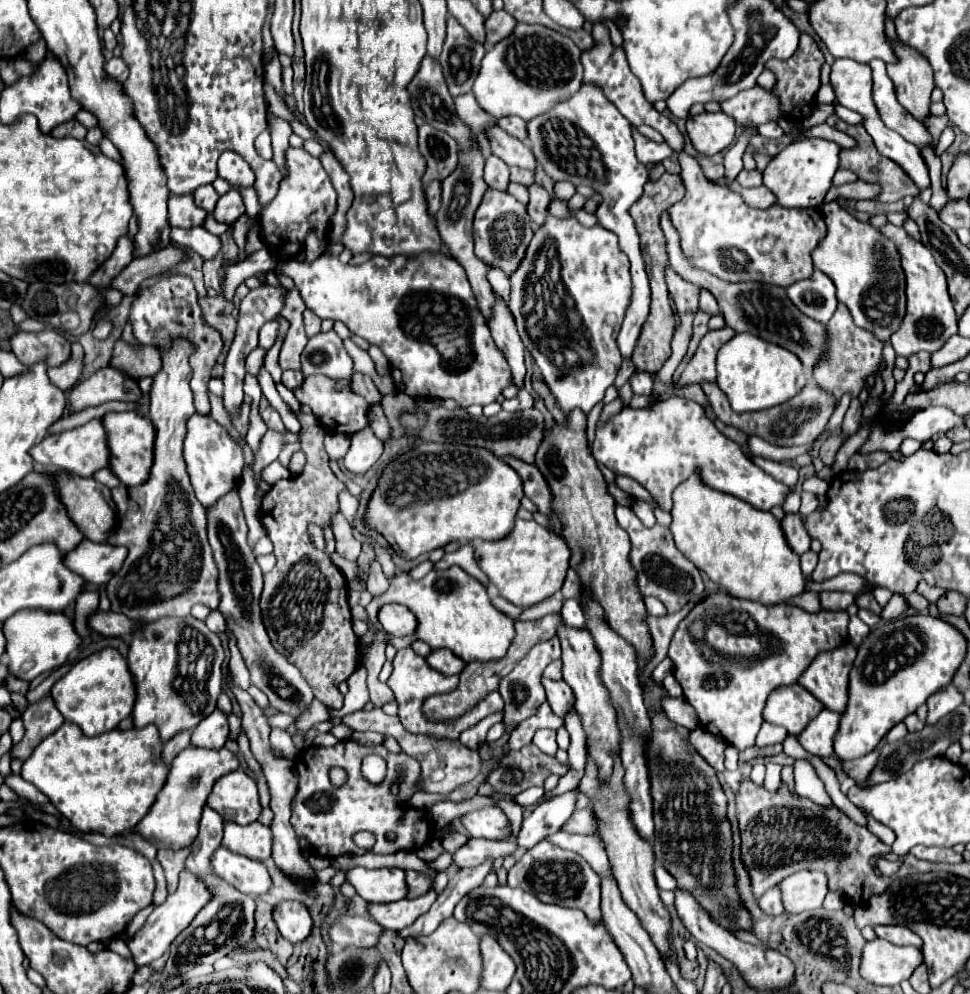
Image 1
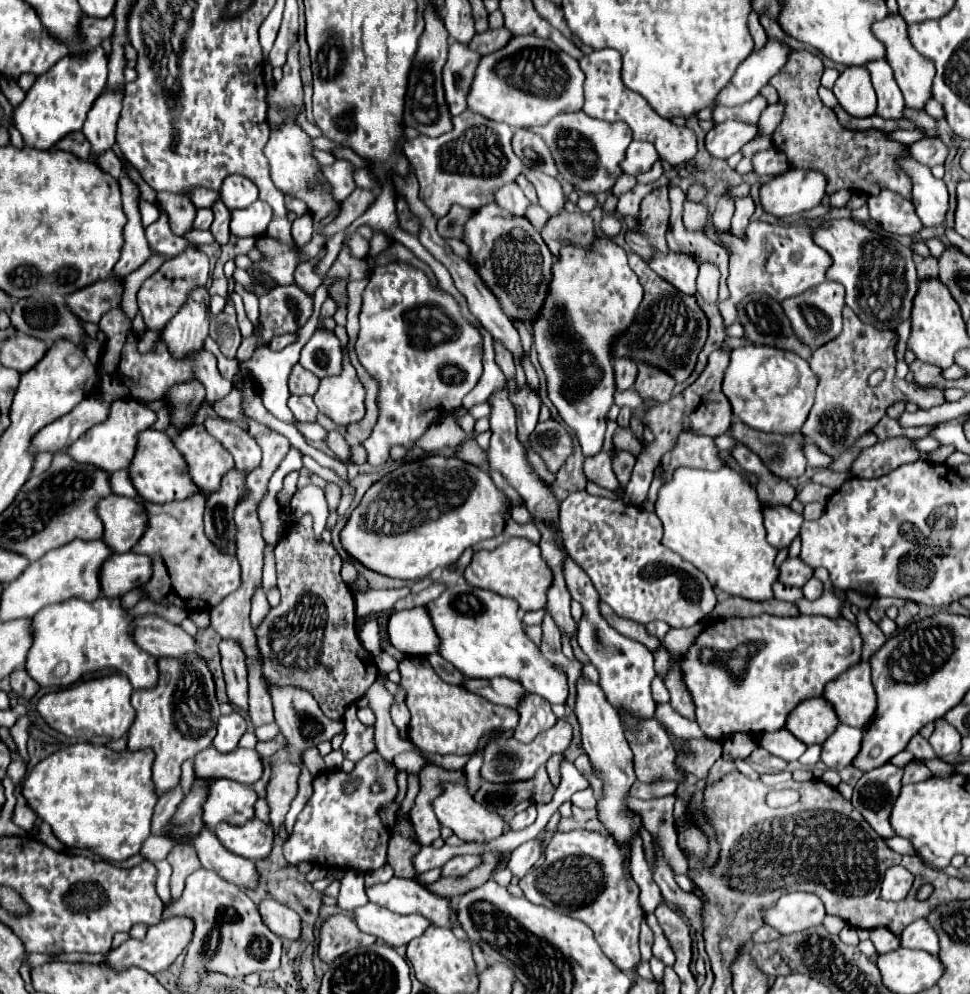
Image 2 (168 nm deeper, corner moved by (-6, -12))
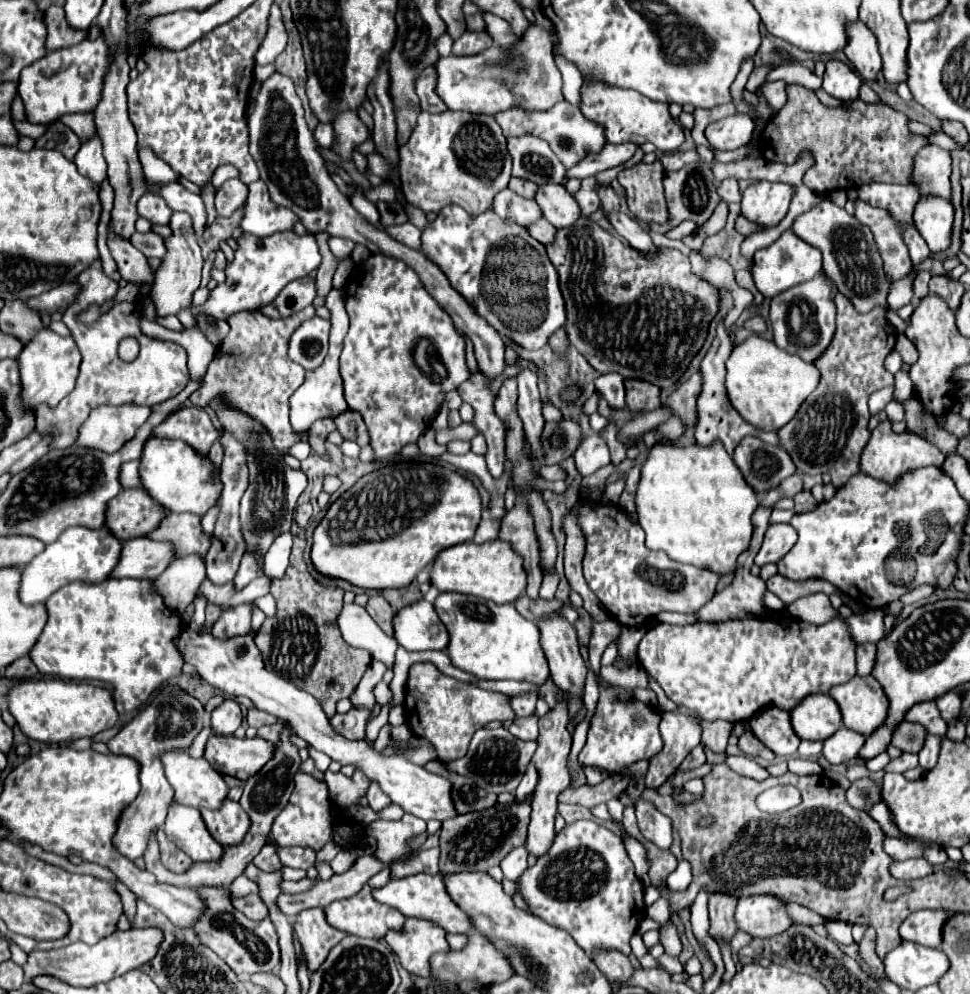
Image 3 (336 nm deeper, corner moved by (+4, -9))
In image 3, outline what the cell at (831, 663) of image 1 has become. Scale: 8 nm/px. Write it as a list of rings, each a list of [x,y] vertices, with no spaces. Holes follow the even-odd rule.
[[[855,675],[851,681],[833,687],[829,695],[839,703],[843,725],[865,737],[877,731],[887,719],[887,695],[873,677]]]

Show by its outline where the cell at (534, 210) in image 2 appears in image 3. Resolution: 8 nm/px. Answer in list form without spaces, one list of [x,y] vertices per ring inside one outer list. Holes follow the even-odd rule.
[[[541,219],[539,223],[533,223],[533,225],[529,227],[529,235],[535,237],[535,239],[537,239],[539,243],[543,243],[543,245],[553,243],[553,241],[555,241],[555,233],[557,233],[557,229],[555,229],[551,223],[547,223],[547,219]]]

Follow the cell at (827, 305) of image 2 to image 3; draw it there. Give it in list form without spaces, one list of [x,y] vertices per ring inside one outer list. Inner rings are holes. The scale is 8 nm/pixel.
[[[819,273],[817,277],[813,277],[813,281],[799,283],[797,287],[791,287],[789,291],[775,295],[771,299],[769,309],[775,345],[793,355],[799,355],[807,363],[815,363],[817,357],[821,357],[829,347],[835,333],[835,303],[833,303],[835,293],[837,293],[835,283],[823,273]]]

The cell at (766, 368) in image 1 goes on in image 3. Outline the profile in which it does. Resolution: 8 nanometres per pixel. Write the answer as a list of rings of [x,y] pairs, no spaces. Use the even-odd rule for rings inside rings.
[[[759,335],[747,337],[727,359],[725,385],[729,401],[747,423],[763,431],[779,431],[787,425],[795,417],[801,403],[817,389],[817,383],[819,371],[815,365],[805,363],[799,355],[781,351],[773,341]]]

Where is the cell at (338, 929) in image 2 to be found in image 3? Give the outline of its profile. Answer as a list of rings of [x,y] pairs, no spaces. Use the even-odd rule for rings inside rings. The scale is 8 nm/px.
[[[305,909],[295,915],[295,935],[307,957],[307,969],[313,973],[327,959],[333,945],[337,945],[347,933],[333,929],[325,921],[323,909]]]

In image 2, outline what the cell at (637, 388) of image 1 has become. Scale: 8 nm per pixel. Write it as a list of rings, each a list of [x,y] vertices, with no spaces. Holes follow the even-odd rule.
[[[625,390],[625,392],[617,392],[615,394],[615,404],[621,408],[621,406],[627,406],[627,408],[637,408],[639,404],[643,402],[643,398],[639,398],[639,394],[635,394],[635,390]]]

